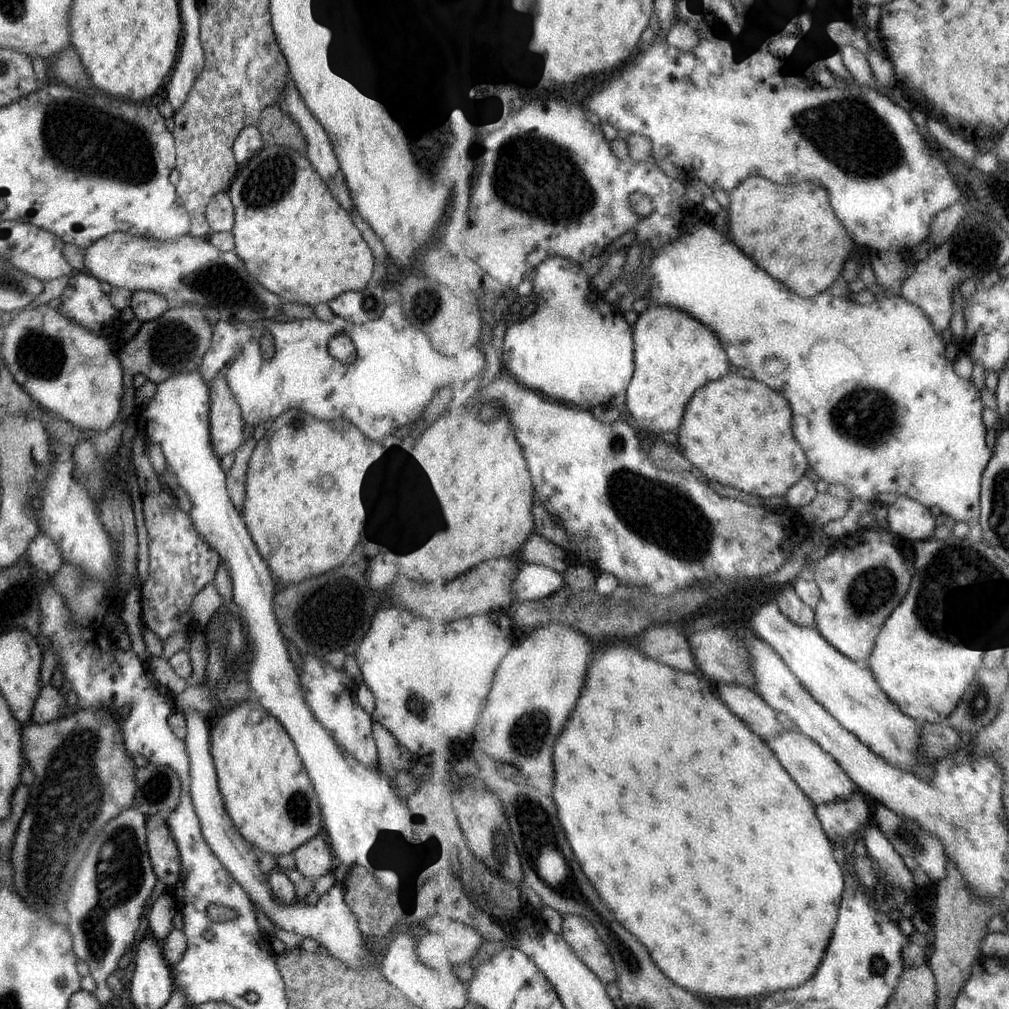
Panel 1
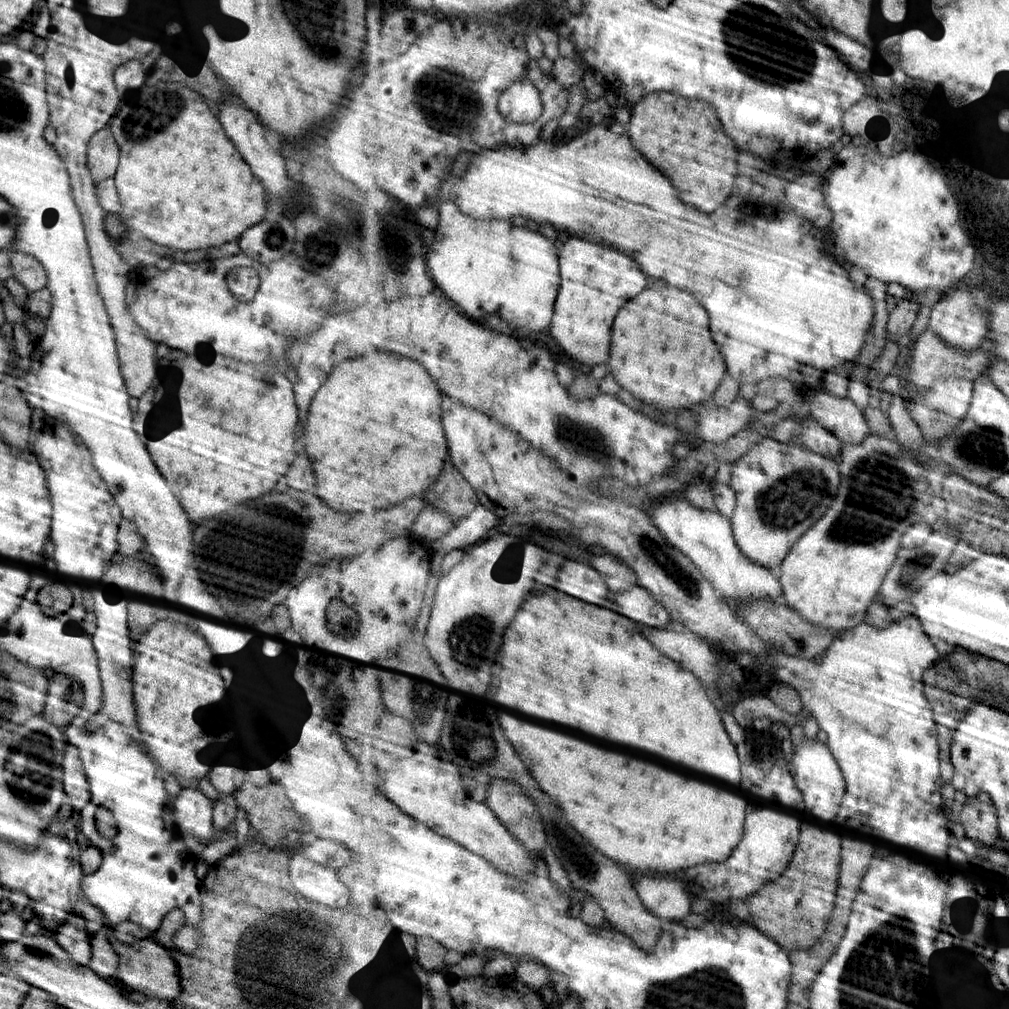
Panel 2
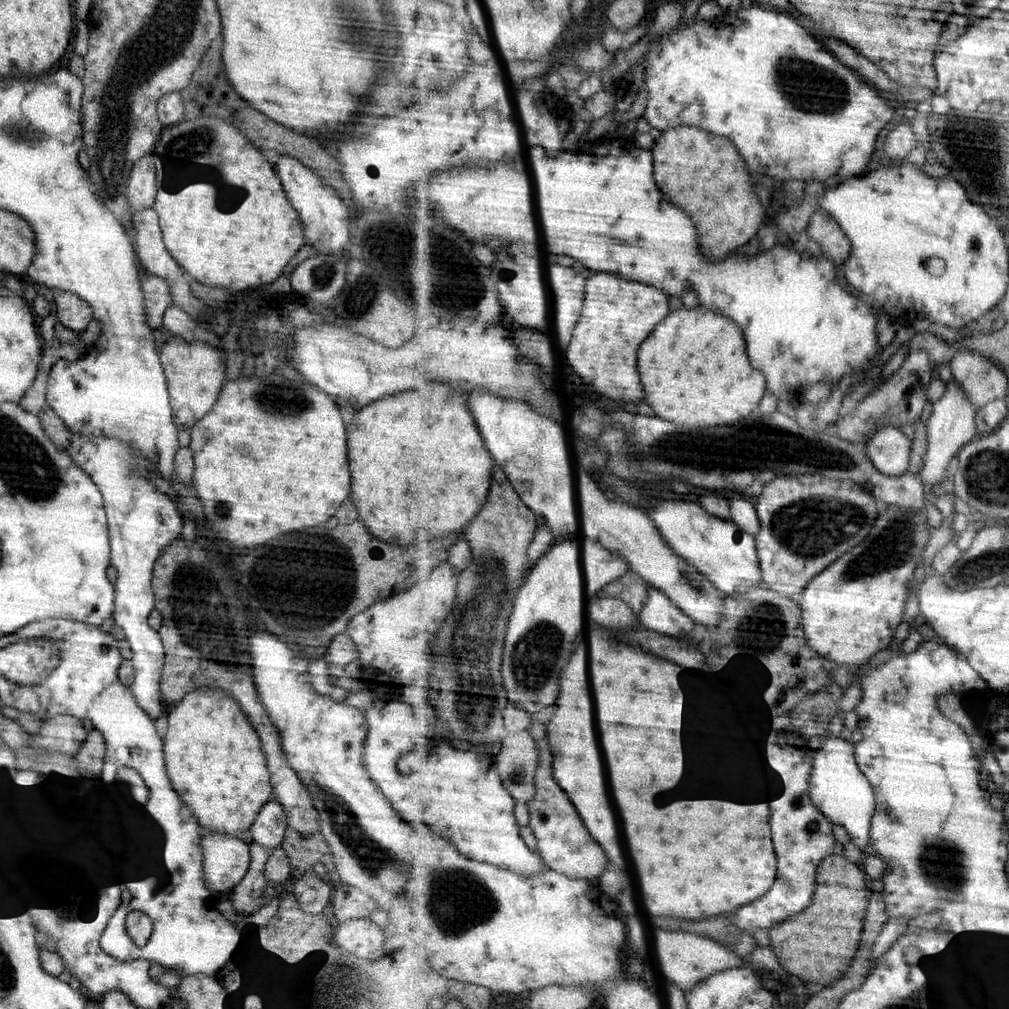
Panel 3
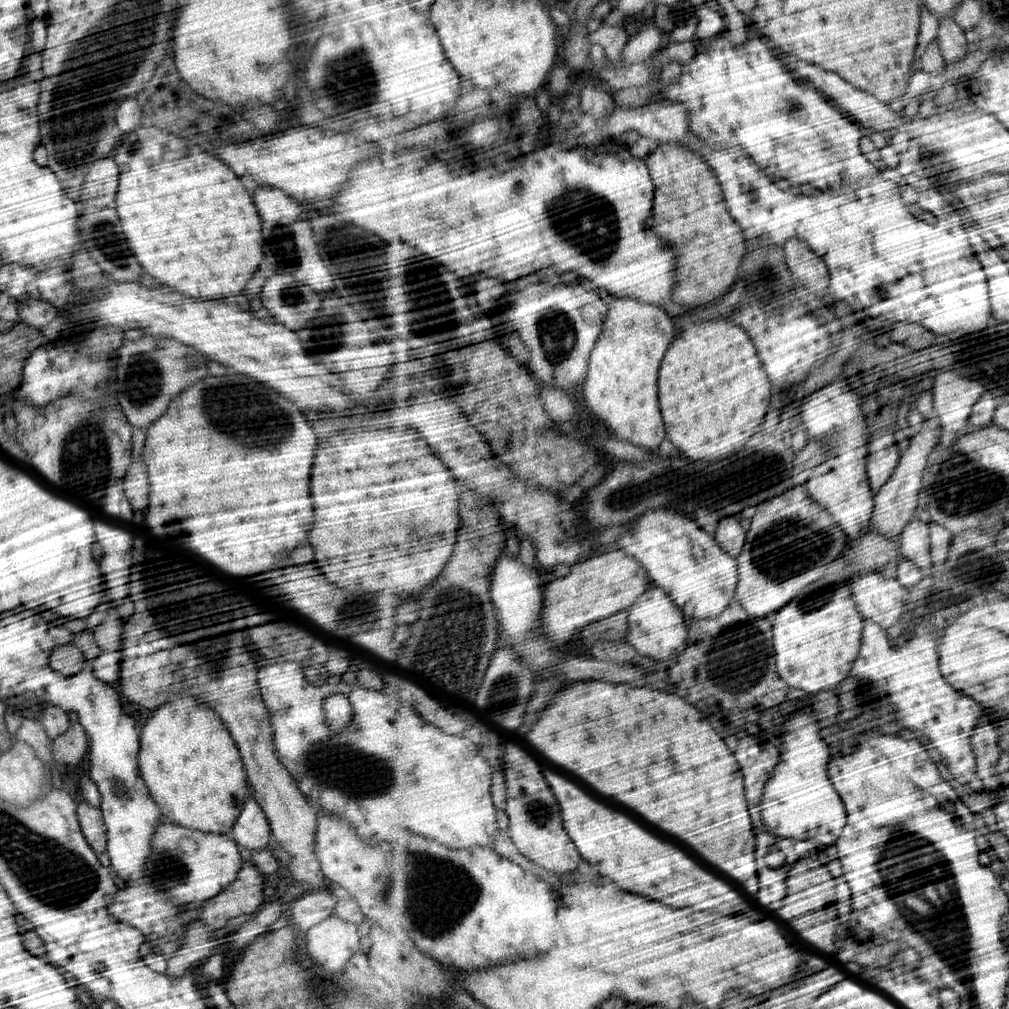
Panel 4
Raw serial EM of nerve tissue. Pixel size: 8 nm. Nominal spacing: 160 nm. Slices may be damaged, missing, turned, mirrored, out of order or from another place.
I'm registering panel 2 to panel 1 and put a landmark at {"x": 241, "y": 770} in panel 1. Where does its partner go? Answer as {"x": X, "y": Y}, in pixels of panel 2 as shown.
{"x": 166, "y": 672}

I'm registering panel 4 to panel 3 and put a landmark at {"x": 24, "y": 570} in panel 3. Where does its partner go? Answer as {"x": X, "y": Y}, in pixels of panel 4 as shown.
{"x": 2, "y": 550}

